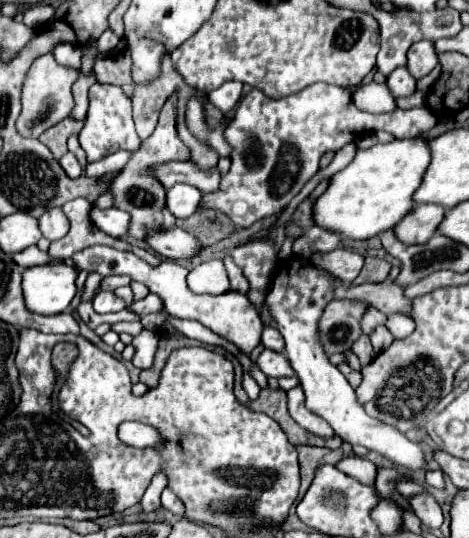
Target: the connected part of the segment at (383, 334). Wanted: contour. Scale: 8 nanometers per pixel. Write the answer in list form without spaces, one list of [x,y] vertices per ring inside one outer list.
[[[378,326],[378,328],[376,328],[376,332],[374,332],[374,334],[370,334],[370,338],[372,338],[372,346],[374,346],[374,350],[376,350],[376,352],[382,352],[382,350],[384,350],[384,348],[388,348],[388,346],[392,344],[392,340],[394,340],[386,326]]]

